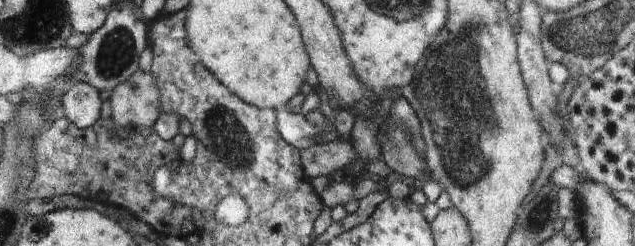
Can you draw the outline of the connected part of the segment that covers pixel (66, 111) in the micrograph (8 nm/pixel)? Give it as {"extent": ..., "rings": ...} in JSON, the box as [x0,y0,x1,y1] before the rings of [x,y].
{"extent":[59,81,101,129],"rings":[[[73,81],[67,94],[63,95],[59,113],[79,129],[93,127],[100,120],[101,98],[101,94],[89,84]]]}

